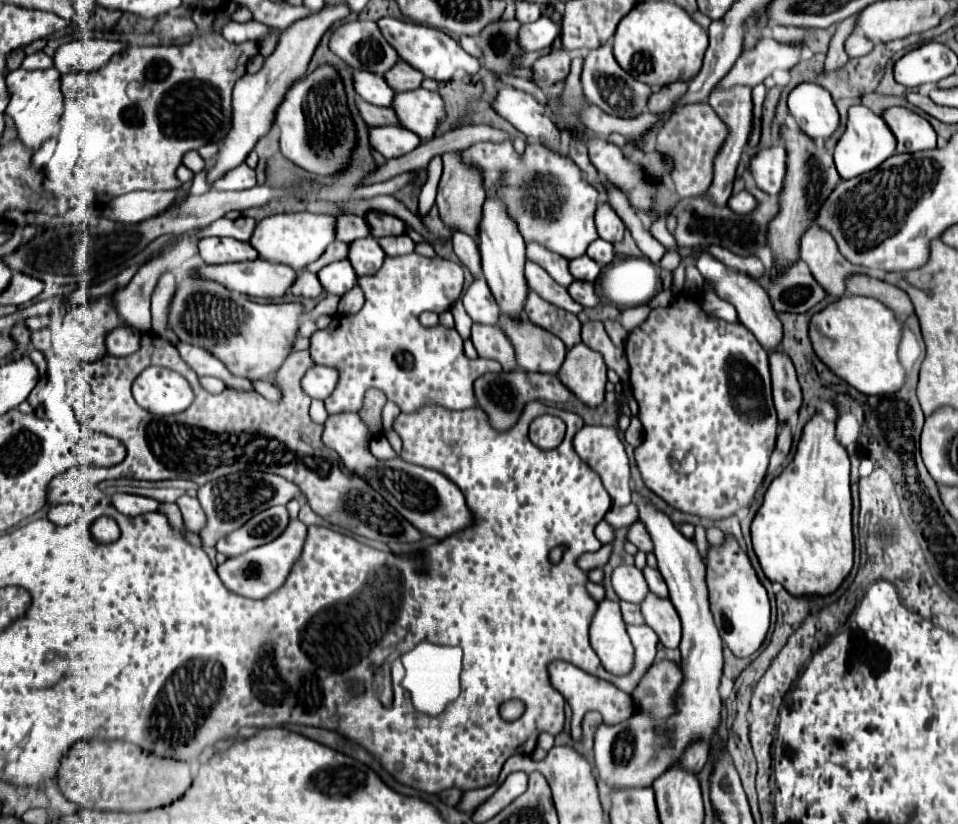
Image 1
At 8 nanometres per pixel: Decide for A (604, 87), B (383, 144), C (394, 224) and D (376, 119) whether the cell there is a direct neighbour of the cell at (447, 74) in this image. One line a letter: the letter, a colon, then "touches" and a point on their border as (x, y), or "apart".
A: apart
B: apart
C: apart
D: apart

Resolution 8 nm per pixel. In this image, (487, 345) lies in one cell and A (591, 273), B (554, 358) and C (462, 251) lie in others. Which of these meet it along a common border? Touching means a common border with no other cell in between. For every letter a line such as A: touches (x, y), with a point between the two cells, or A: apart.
A: apart
B: touches (509, 343)
C: apart

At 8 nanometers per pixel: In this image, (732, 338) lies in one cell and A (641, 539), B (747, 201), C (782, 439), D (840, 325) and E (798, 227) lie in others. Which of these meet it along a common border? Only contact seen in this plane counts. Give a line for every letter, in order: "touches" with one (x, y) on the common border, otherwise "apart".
A: apart
B: apart
C: touches (776, 434)
D: apart
E: apart

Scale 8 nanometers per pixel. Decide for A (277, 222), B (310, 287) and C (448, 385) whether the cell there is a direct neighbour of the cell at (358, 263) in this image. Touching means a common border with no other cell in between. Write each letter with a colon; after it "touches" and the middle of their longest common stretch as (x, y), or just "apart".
A: apart
B: apart
C: touches (375, 272)

